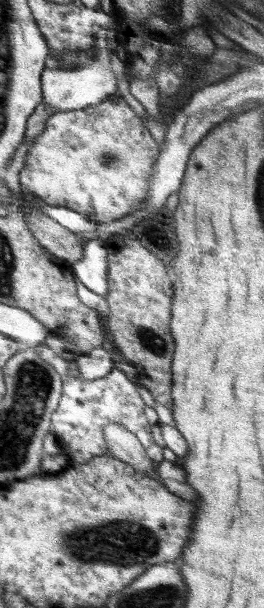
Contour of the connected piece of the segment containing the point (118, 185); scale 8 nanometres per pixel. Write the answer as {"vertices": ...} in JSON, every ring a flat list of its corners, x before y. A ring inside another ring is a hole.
{"vertices":[[110,95,104,102,82,110,57,111,47,119,43,133,31,143,25,166,20,171,23,199,26,204,39,207,33,200,36,196,49,206,66,206,97,223,111,222,140,210,148,197,152,168,158,155,157,142,151,138,141,118,137,118,121,98]]}

